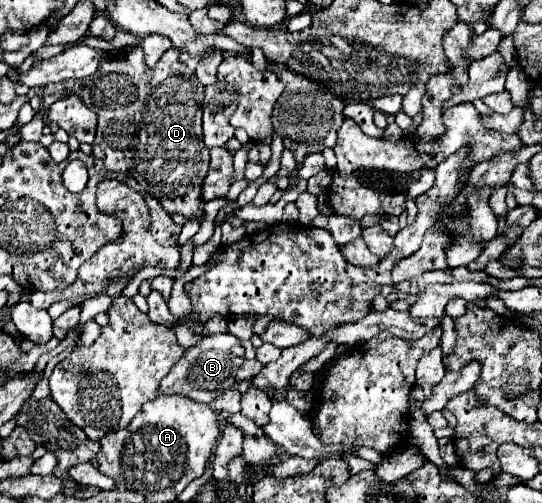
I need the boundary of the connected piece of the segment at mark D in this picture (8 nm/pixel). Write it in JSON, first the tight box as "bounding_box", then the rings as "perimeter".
{"bounding_box":[43,47,209,219],"perimeter":[[[171,47],[165,51],[163,59],[151,69],[143,63],[143,51],[121,51],[119,55],[105,55],[101,59],[99,71],[87,79],[67,79],[61,83],[49,83],[43,89],[43,105],[51,107],[53,101],[61,99],[63,91],[79,95],[87,107],[97,115],[97,137],[93,141],[93,155],[105,163],[109,171],[131,175],[147,193],[151,193],[169,213],[179,213],[185,219],[199,219],[203,215],[203,199],[199,199],[203,189],[203,179],[209,171],[209,149],[203,143],[201,131],[201,103],[203,85],[199,91],[199,81],[181,61],[179,51]]]}

